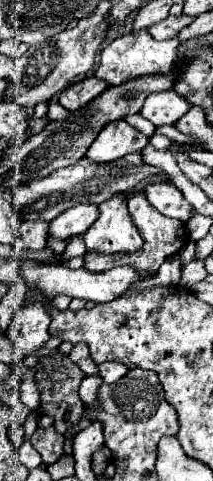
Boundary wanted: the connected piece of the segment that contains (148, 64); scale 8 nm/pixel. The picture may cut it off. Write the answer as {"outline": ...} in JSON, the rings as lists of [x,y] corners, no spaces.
{"outline":[[[138,30],[138,32],[130,32],[124,34],[122,38],[116,38],[114,42],[110,42],[102,54],[100,54],[100,64],[94,72],[96,78],[106,80],[112,86],[118,86],[120,82],[126,82],[130,78],[138,78],[138,76],[146,76],[146,74],[156,74],[156,72],[166,72],[170,70],[174,58],[176,58],[176,50],[178,50],[178,40],[154,40],[148,30]]]}

